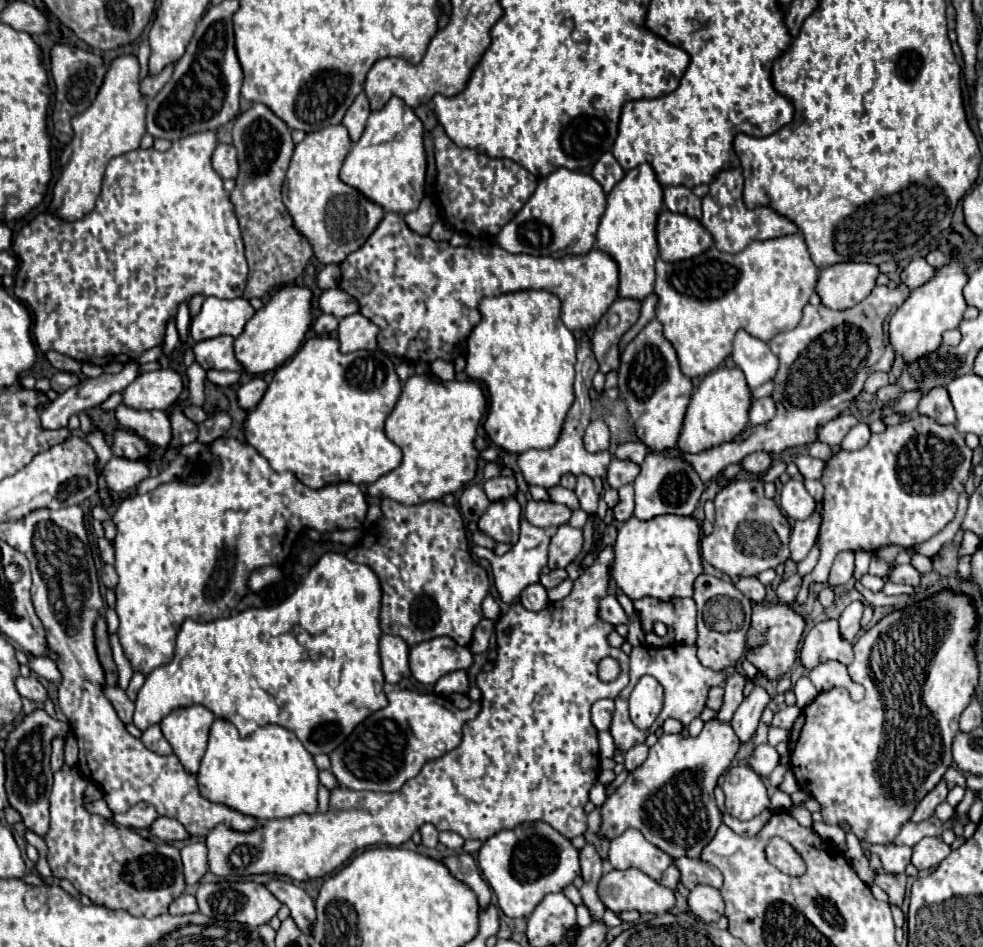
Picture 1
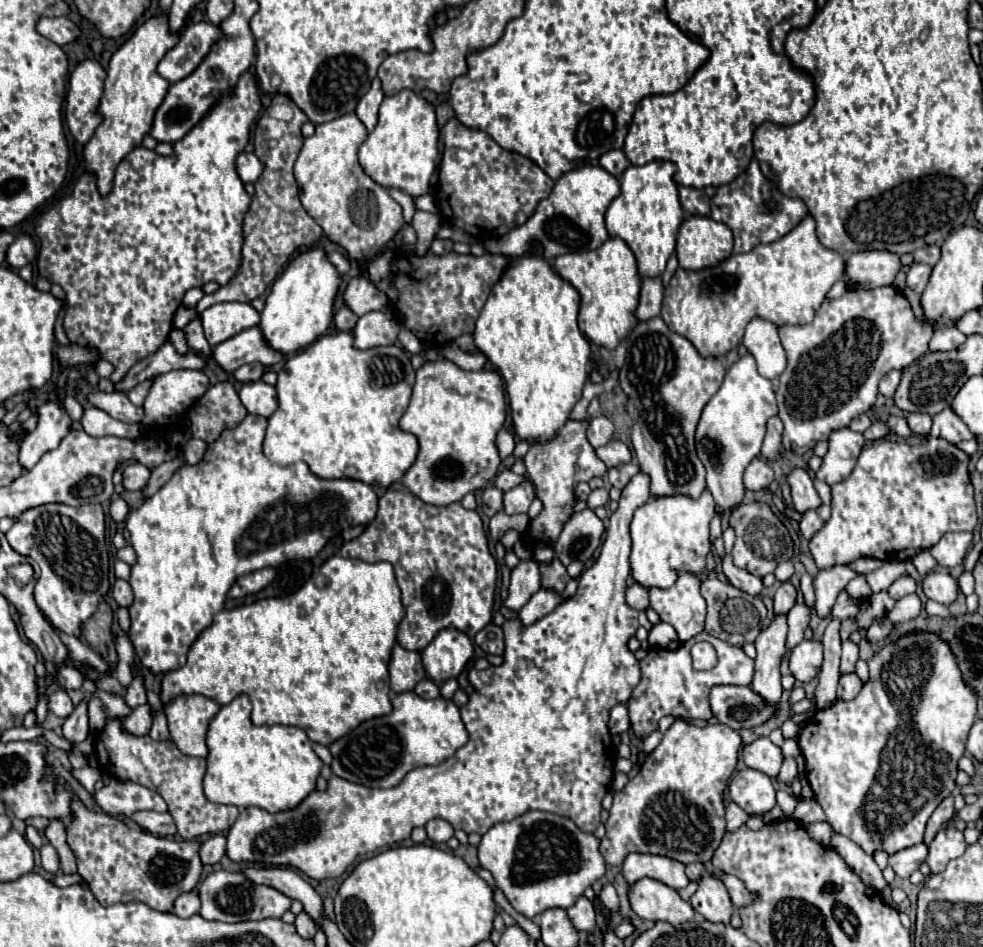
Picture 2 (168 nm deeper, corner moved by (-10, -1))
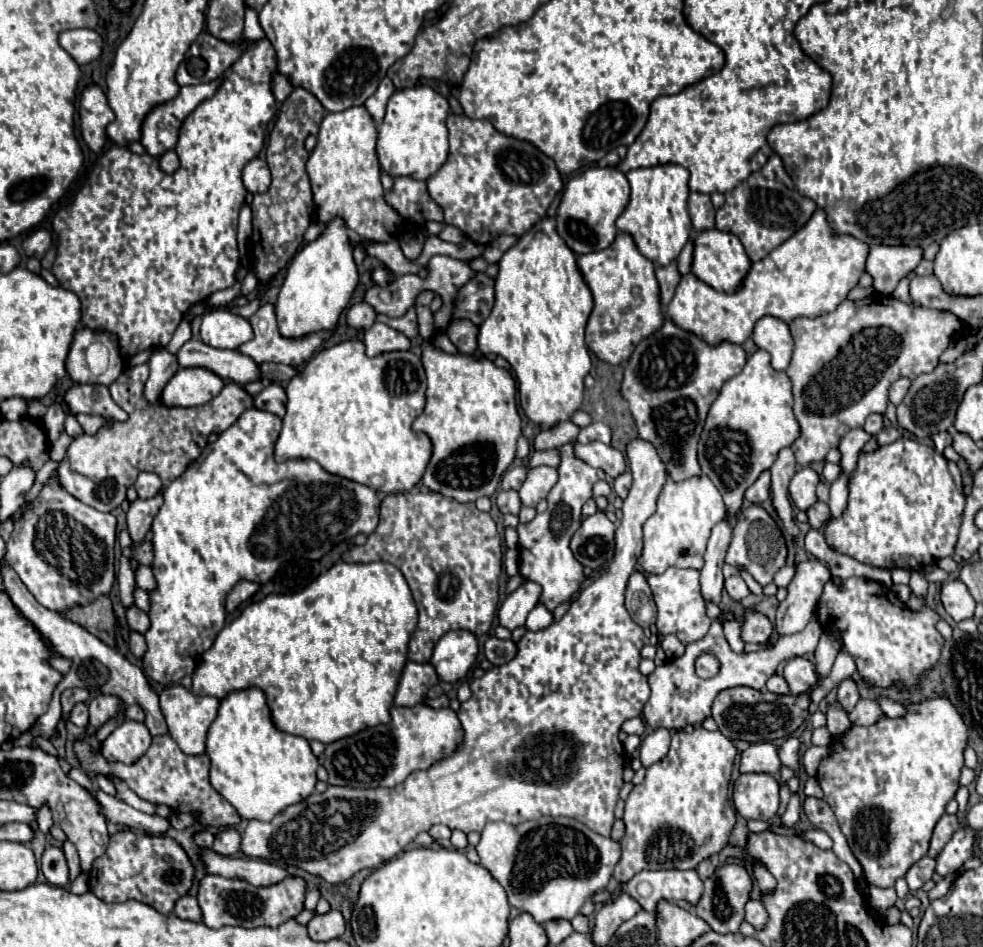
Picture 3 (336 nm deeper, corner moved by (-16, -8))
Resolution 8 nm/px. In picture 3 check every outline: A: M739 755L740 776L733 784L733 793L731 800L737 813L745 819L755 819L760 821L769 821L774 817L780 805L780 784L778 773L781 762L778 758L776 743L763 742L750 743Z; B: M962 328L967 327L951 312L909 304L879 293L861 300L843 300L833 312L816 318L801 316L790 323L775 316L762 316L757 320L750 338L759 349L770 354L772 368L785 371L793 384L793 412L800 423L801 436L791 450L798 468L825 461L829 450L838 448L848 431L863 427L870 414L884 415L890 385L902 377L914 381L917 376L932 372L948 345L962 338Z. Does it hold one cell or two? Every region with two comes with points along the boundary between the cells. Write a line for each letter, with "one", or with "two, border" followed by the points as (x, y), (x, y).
A: two, border (741, 773), (764, 772), (777, 776)
B: two, border (789, 323), (793, 348), (785, 370)

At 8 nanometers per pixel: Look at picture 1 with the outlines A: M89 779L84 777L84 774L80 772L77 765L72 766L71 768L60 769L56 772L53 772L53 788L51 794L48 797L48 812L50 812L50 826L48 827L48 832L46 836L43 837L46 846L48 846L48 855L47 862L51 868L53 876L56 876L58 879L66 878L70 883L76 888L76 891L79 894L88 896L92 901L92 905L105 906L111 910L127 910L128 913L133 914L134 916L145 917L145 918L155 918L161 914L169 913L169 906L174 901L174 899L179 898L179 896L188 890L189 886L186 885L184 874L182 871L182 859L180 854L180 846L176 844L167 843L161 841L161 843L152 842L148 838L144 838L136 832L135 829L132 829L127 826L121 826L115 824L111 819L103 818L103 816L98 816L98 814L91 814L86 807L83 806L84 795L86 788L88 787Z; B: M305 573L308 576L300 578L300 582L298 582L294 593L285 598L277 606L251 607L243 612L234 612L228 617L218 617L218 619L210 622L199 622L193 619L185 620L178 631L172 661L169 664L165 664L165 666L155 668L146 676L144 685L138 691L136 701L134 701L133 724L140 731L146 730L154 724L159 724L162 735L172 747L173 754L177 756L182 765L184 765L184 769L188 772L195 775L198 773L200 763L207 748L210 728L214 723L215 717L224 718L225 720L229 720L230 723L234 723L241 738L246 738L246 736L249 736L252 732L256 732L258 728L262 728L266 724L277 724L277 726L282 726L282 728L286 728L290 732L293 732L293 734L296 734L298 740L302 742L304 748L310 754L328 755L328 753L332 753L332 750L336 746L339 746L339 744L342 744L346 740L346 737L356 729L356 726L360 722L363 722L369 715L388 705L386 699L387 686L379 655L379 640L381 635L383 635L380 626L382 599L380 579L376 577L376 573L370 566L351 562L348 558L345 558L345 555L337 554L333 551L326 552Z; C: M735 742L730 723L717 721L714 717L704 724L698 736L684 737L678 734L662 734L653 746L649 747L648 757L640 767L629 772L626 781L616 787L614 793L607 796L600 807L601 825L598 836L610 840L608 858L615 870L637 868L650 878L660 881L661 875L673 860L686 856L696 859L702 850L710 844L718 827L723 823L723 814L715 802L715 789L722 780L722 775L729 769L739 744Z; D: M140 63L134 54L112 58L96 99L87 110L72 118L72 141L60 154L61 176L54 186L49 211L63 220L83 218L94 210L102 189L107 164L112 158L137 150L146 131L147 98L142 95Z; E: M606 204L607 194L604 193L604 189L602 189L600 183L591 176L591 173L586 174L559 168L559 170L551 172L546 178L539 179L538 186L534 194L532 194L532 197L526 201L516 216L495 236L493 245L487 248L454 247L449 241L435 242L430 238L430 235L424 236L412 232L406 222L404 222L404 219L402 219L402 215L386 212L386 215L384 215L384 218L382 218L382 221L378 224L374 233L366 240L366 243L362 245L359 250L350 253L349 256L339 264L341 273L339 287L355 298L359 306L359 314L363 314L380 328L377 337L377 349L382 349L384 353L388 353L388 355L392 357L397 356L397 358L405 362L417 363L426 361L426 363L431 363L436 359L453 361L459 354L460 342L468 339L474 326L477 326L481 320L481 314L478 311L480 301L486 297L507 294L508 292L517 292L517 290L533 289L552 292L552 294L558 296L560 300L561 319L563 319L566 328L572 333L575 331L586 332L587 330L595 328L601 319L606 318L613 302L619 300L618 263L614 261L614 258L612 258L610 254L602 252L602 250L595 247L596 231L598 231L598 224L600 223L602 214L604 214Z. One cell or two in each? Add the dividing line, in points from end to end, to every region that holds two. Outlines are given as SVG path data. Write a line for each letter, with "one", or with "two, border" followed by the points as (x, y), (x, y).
A: one
B: two, border (215, 716), (200, 703), (193, 703), (184, 707), (176, 707), (158, 723)
C: two, border (610, 841), (628, 828), (637, 829), (653, 845), (659, 847), (673, 859)
D: one
E: two, border (494, 243), (512, 253), (551, 255), (553, 257), (564, 254), (582, 254), (594, 247)

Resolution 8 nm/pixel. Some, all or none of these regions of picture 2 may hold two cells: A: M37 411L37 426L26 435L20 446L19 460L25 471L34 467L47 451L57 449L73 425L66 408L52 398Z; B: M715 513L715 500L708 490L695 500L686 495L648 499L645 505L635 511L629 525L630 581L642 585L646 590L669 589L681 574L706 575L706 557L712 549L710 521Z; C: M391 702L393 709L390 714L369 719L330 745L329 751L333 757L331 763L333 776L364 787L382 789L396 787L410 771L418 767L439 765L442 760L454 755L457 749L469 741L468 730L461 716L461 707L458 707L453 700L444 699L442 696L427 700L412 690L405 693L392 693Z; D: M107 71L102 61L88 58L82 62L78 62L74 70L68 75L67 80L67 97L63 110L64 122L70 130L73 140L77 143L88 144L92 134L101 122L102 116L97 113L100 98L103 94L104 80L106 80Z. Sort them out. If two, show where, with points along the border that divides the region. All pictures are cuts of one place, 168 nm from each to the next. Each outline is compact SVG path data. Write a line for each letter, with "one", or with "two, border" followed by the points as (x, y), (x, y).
A: one
B: one
C: one
D: one

